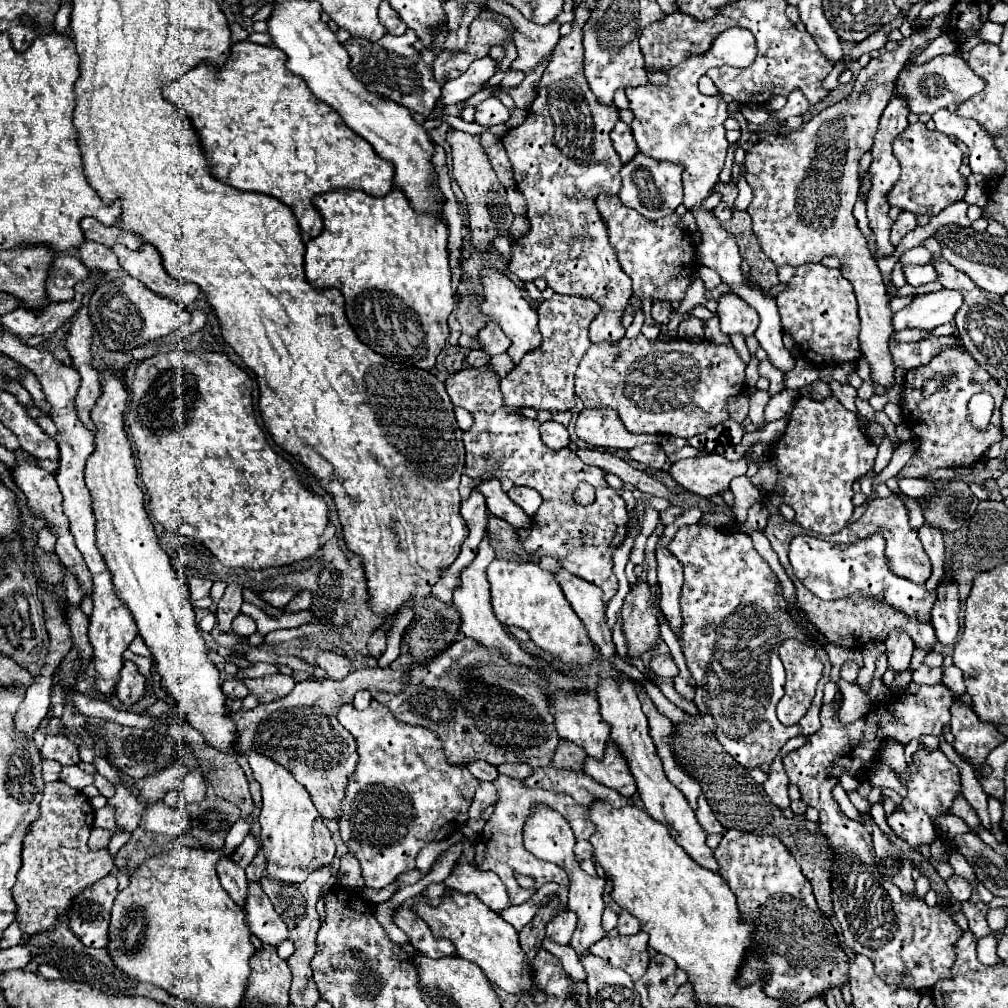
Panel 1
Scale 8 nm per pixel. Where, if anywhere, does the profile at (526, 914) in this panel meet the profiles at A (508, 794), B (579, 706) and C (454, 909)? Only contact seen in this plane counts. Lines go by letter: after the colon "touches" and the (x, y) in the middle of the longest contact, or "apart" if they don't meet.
A: touches (519, 904)
B: apart
C: touches (509, 923)

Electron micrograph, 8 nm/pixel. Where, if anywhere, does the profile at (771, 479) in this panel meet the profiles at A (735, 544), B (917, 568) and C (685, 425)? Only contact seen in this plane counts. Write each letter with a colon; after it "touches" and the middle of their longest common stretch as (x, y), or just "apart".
A: apart
B: touches (832, 534)
C: apart

